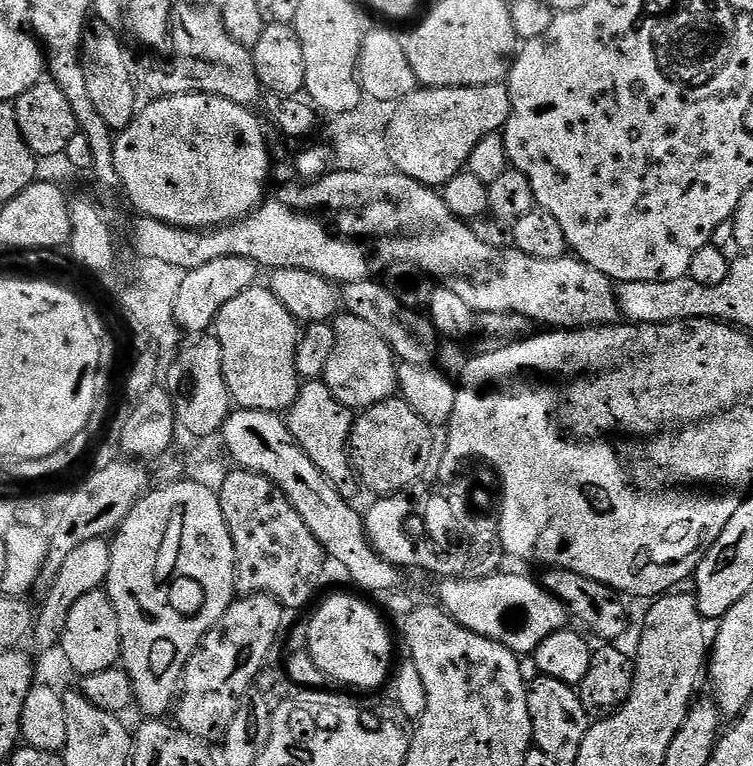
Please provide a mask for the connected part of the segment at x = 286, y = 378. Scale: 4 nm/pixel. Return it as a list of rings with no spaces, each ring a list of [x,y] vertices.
[[[250,287],[222,306],[214,323],[214,335],[222,346],[222,370],[233,401],[241,409],[280,414],[291,408],[300,393],[296,347],[302,328],[271,290],[260,287]]]

